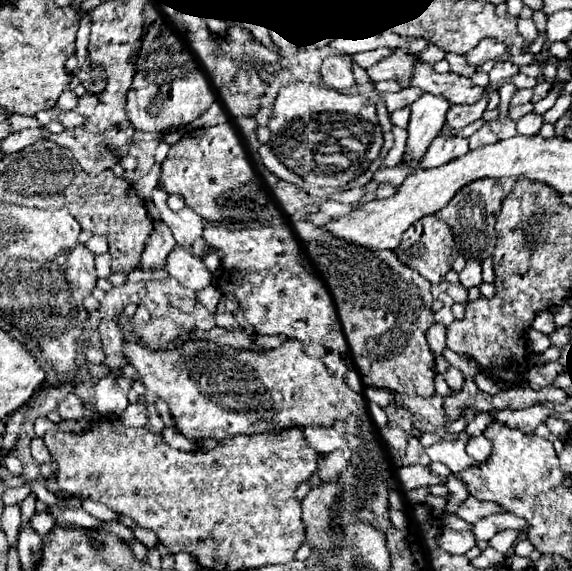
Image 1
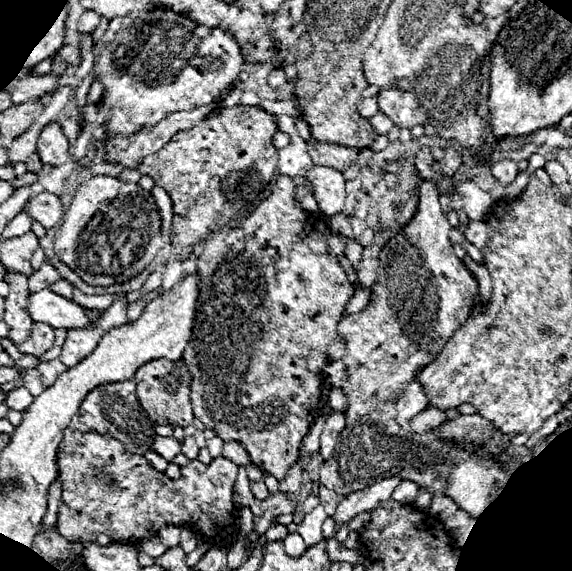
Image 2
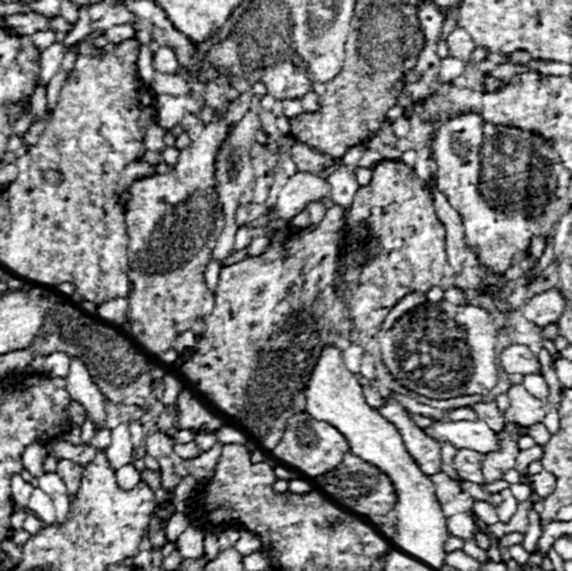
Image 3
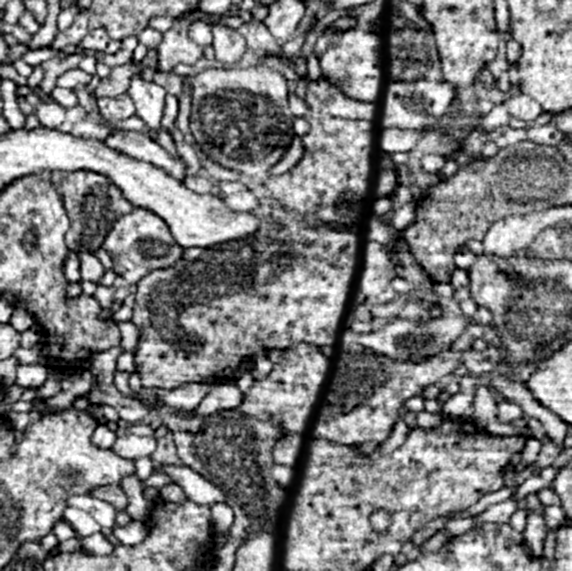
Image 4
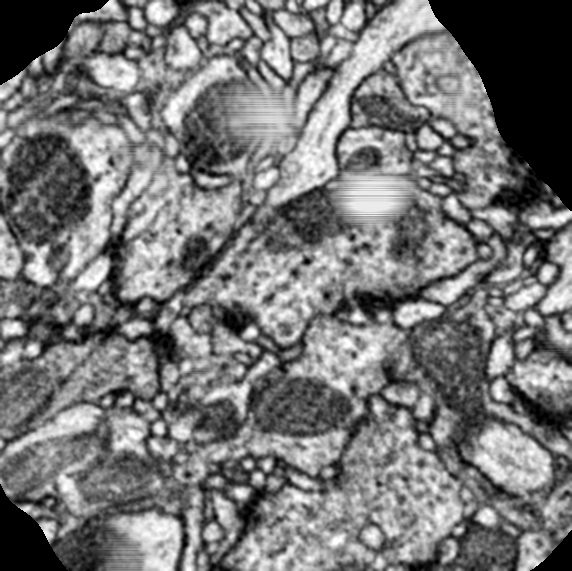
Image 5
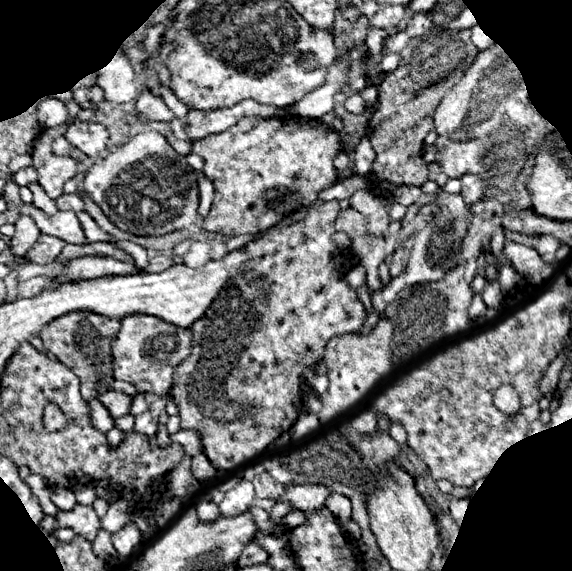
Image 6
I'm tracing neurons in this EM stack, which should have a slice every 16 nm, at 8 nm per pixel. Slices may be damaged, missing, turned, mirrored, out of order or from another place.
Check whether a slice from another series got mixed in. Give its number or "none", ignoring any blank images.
none

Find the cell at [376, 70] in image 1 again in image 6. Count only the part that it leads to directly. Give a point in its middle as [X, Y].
[55, 170]

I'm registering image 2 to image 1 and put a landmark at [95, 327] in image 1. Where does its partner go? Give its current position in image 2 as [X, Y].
[431, 149]

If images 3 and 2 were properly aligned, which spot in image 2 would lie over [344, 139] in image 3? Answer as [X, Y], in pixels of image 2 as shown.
[318, 120]

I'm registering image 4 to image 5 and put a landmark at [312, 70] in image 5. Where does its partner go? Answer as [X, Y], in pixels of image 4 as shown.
[125, 129]

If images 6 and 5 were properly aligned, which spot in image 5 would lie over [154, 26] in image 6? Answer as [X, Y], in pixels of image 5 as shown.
[55, 100]

